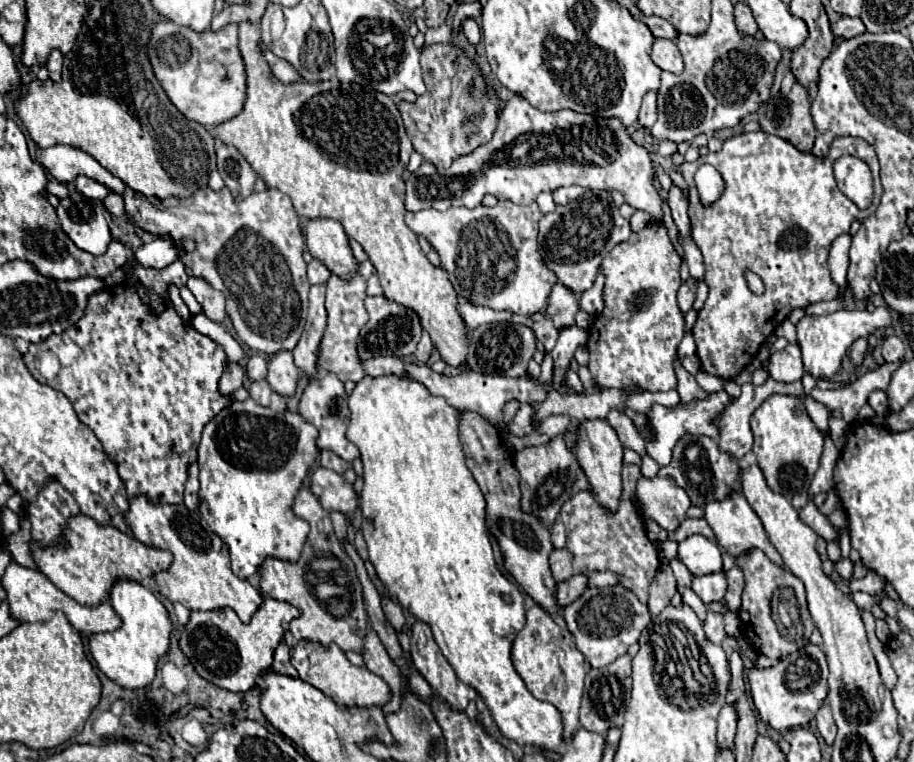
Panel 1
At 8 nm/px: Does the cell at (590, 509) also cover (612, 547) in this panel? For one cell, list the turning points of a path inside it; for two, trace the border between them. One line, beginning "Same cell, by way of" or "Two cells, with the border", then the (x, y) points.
Same cell, by way of (603, 534)

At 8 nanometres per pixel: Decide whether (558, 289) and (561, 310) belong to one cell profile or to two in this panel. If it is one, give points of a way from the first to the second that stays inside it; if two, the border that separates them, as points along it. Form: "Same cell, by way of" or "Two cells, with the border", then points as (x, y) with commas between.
Same cell, by way of (558, 300)

